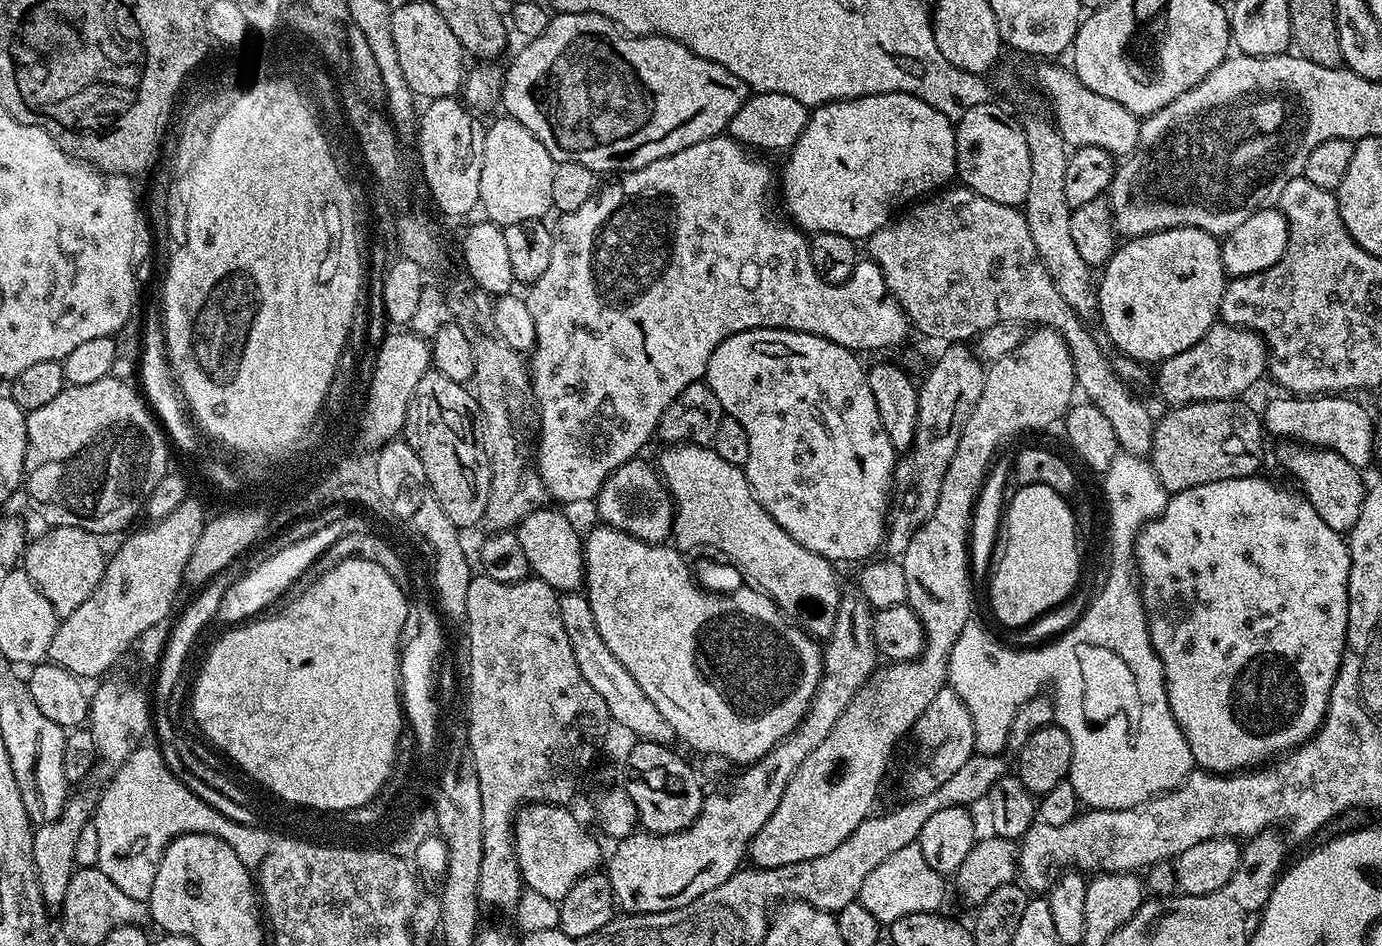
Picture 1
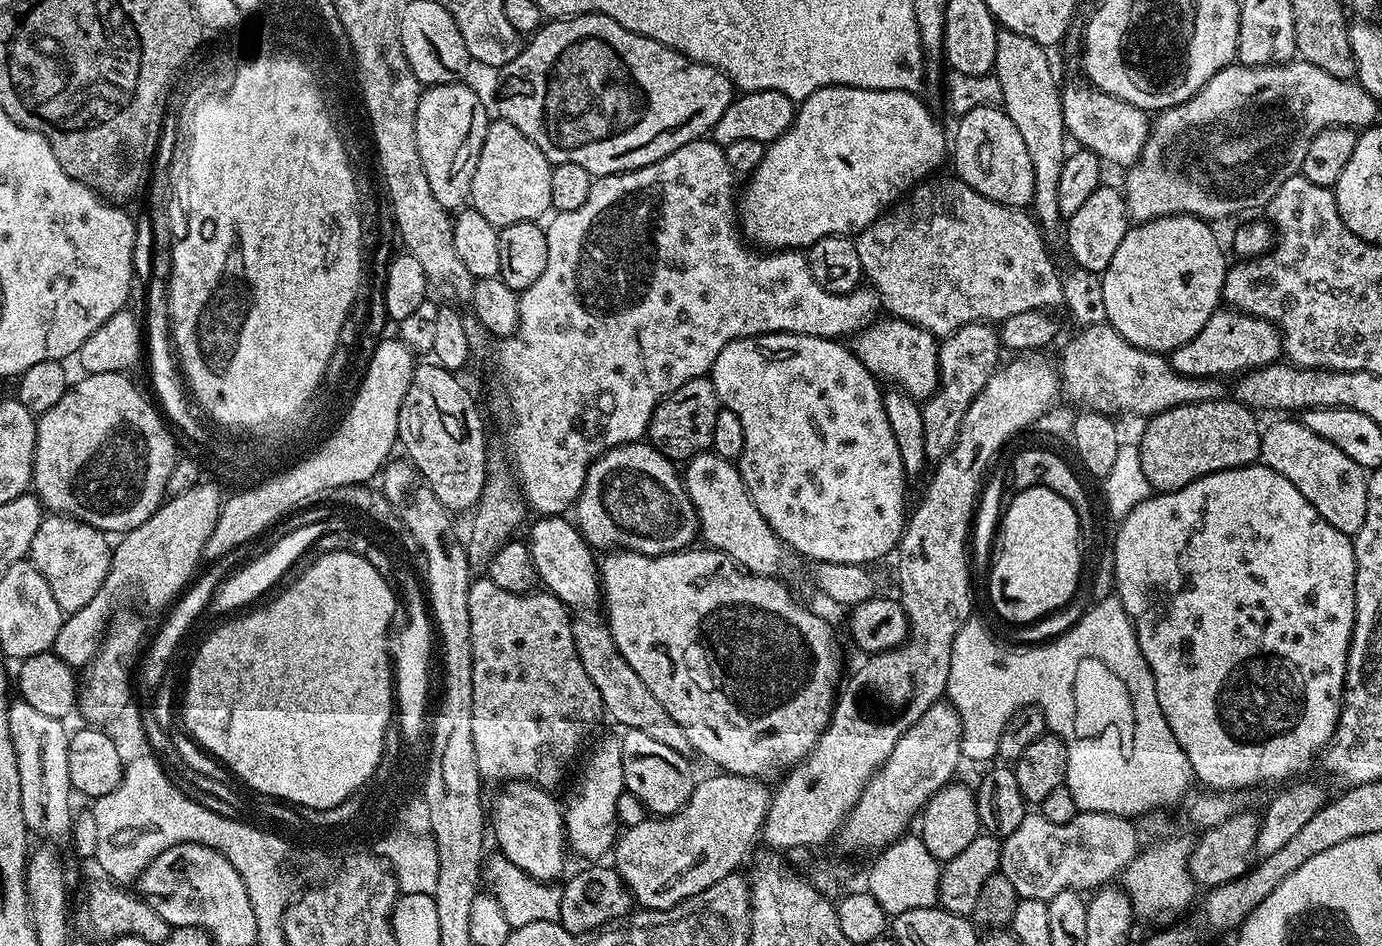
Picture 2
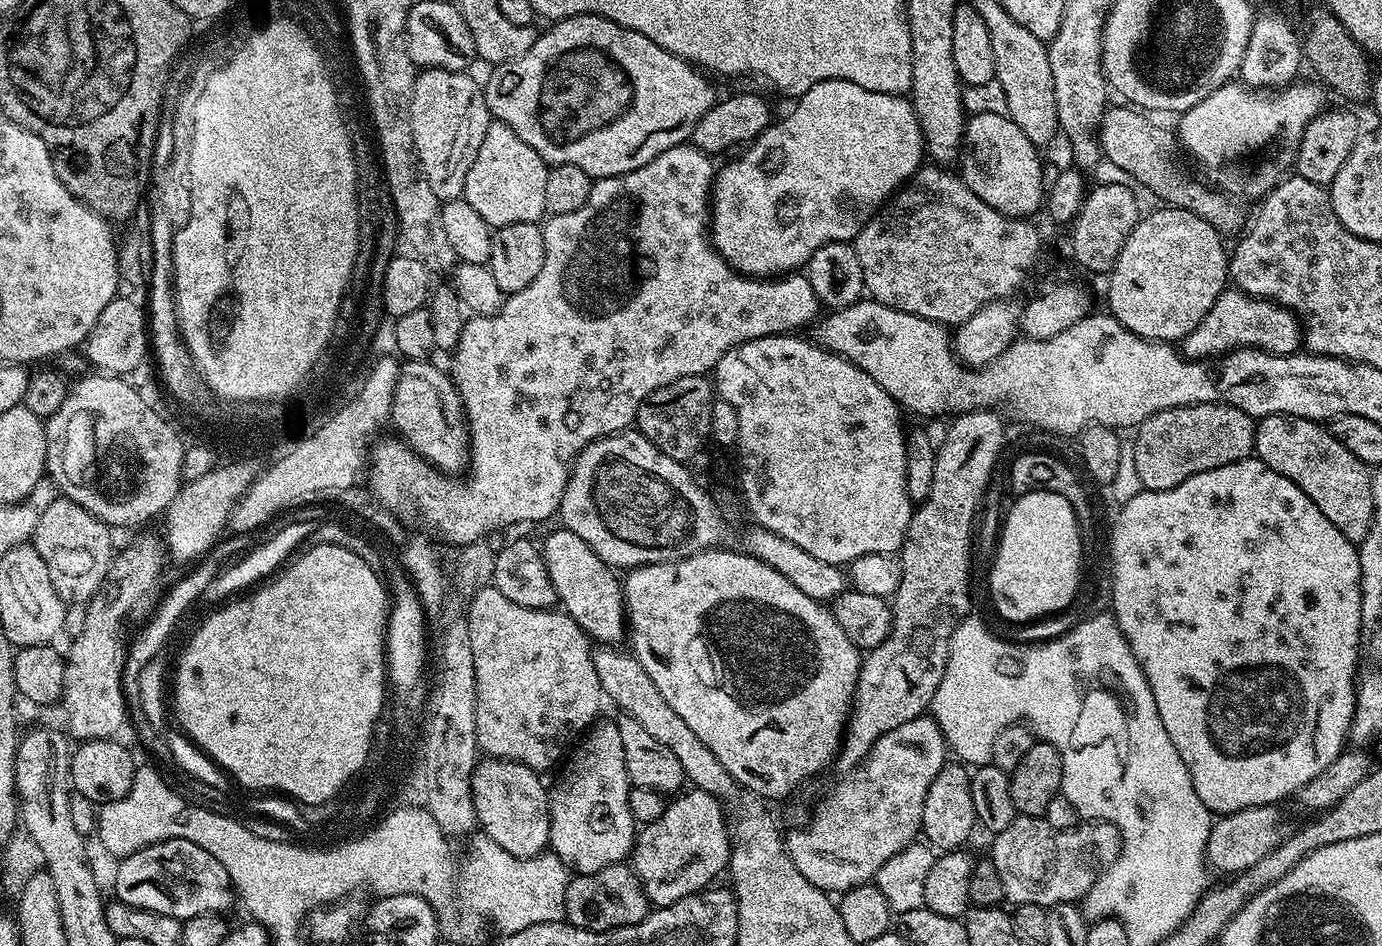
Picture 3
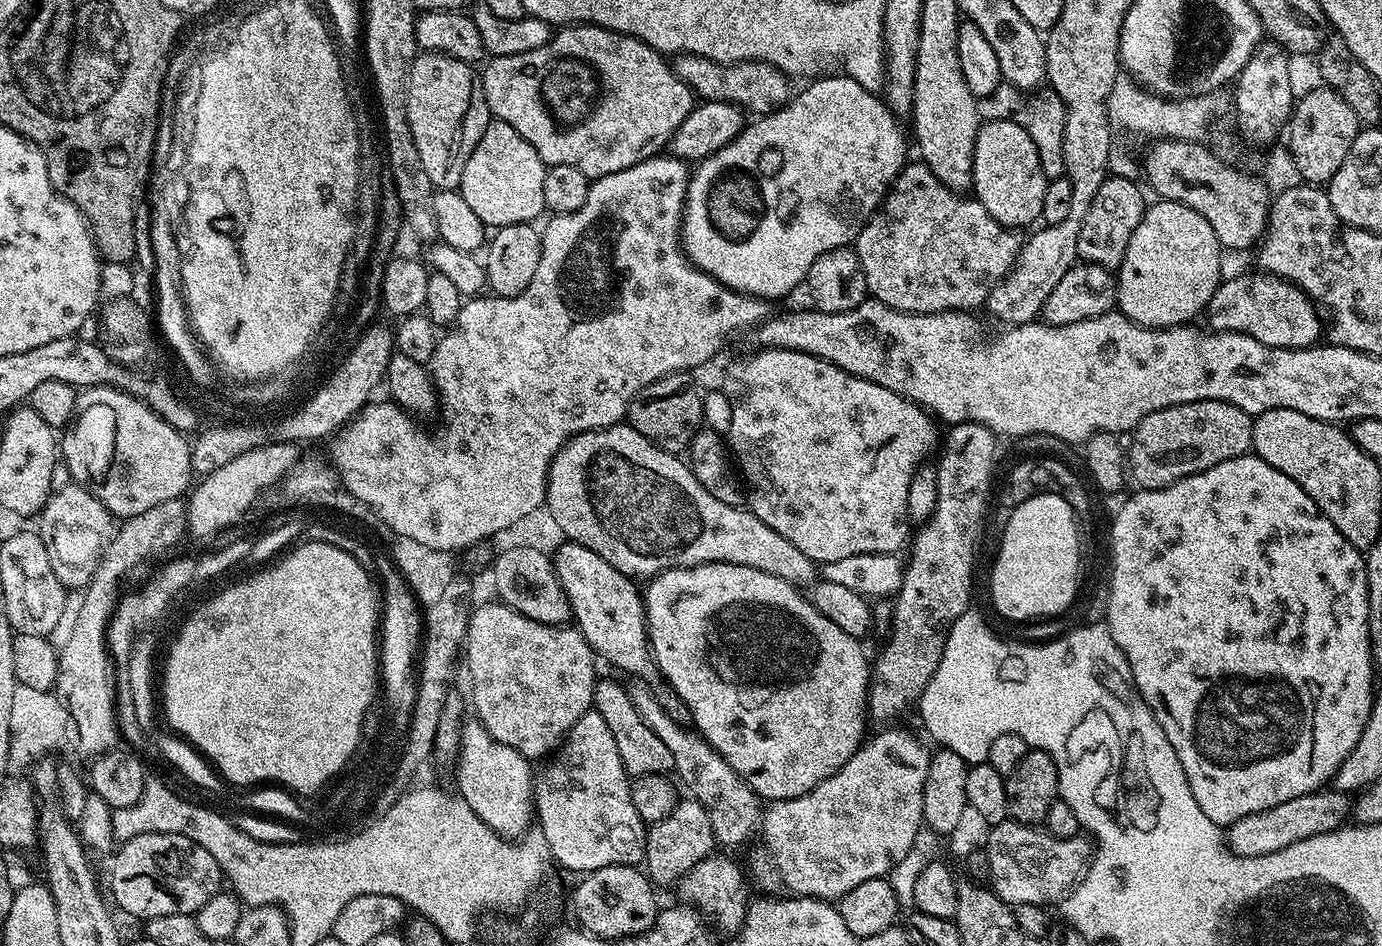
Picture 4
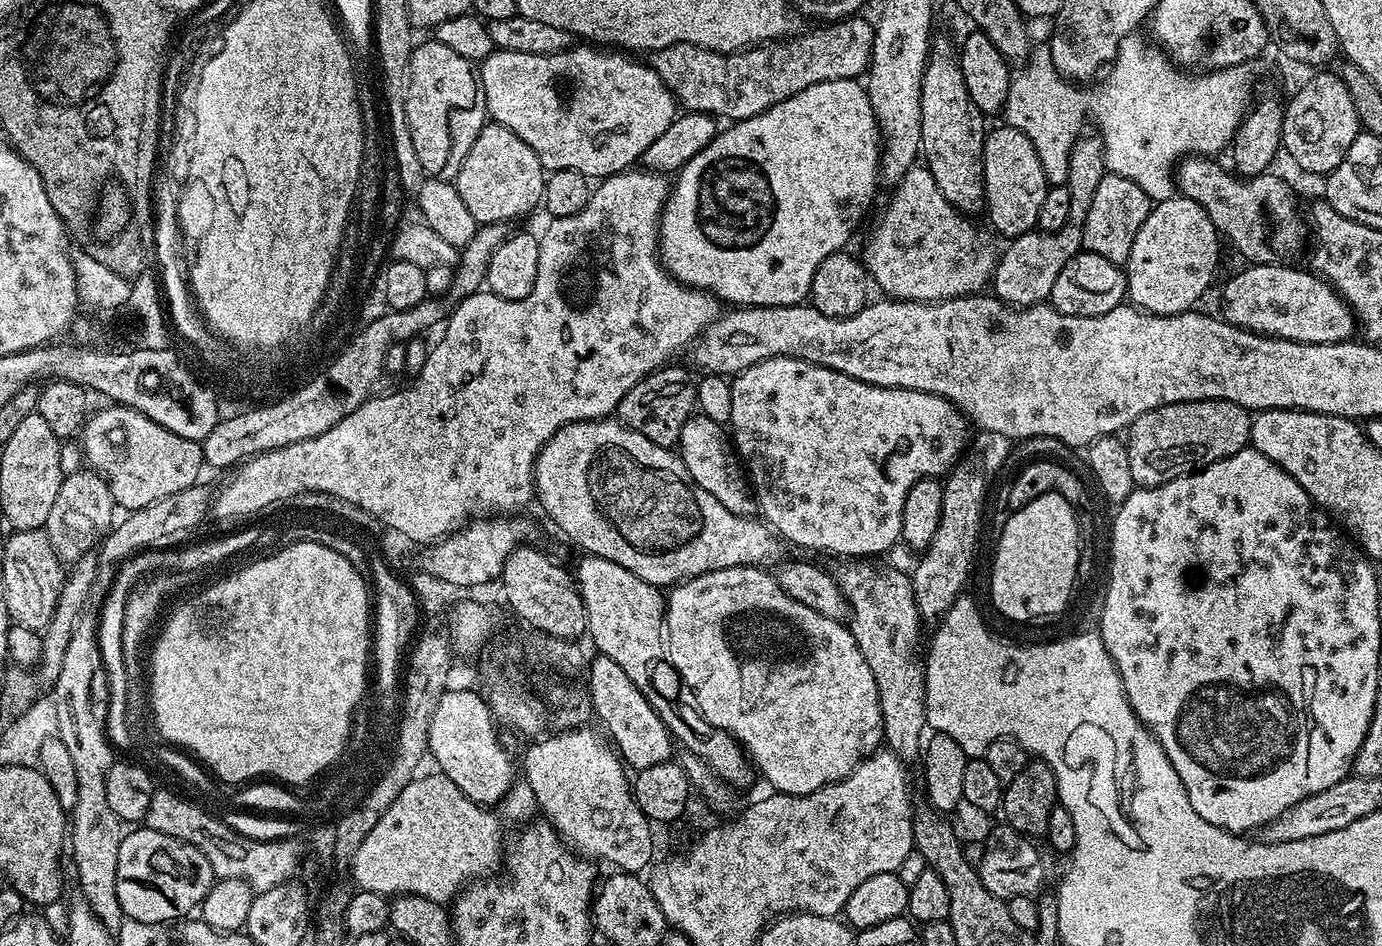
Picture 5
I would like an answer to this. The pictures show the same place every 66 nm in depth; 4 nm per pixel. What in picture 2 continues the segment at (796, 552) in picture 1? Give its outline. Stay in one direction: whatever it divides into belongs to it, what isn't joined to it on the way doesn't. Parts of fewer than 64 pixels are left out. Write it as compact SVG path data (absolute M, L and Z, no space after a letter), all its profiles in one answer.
M709 450L699 452L682 468L684 488L700 520L699 535L707 547L724 553L729 560L753 576L779 577L795 566L797 557L770 530L766 518L758 514L750 494L740 477L739 467Z

